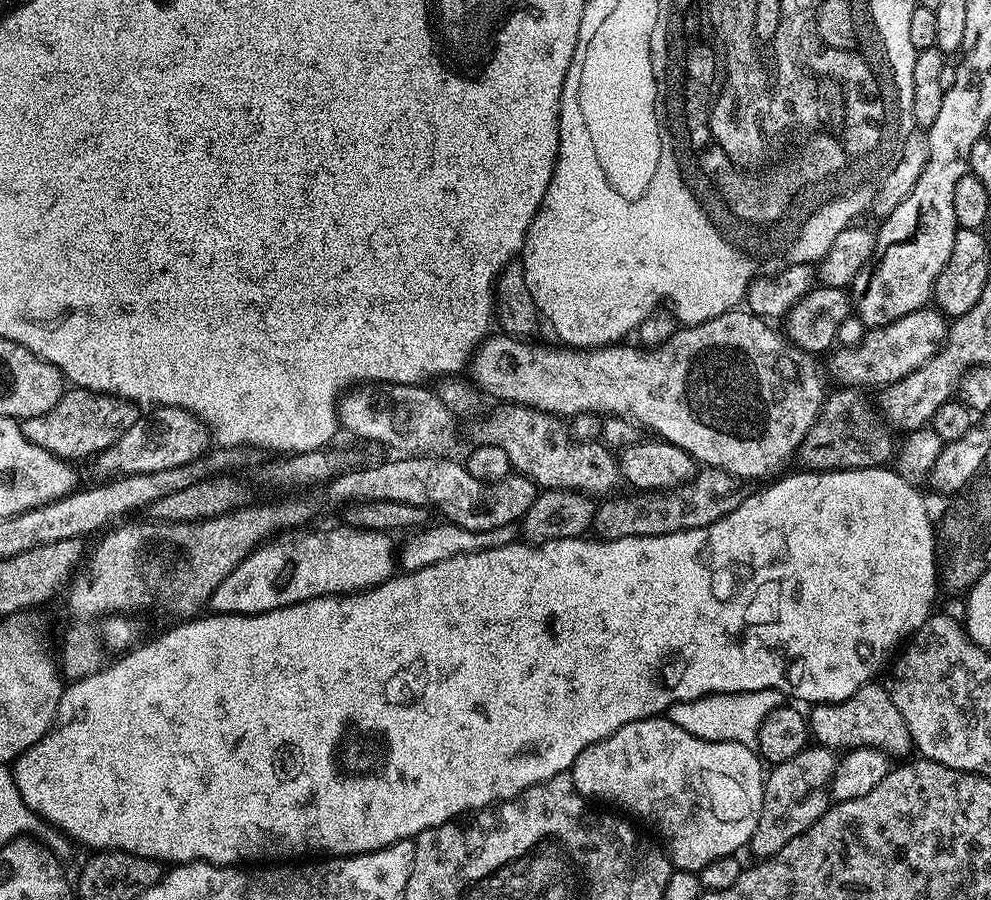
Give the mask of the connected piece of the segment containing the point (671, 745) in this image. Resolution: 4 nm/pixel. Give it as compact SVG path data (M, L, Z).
M660 716L630 722L602 742L586 746L572 763L570 771L581 796L617 804L625 808L620 810L637 821L656 823L665 836L662 844L673 869L681 872L698 874L702 866L714 862L714 858L737 855L741 851L739 848L751 841L754 826L758 826L758 814L762 814L766 768L751 747L732 741L703 741Z

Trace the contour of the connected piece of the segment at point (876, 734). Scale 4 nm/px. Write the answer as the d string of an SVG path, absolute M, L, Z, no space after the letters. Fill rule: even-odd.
M876 682L863 684L854 695L837 704L811 705L807 718L811 739L822 748L851 750L863 746L893 754L911 743L898 706L894 706L887 687L879 688Z

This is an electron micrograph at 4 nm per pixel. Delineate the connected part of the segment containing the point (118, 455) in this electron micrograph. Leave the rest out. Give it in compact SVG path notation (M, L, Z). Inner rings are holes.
M159 406L153 407L149 412L152 412L149 416L141 415L136 419L134 426L130 426L130 430L126 430L126 434L118 438L118 442L106 446L106 450L91 457L90 465L92 464L92 472L96 475L97 481L114 480L118 476L132 474L154 474L158 470L174 470L174 466L186 466L186 462L194 462L209 451L210 433L196 416L191 416L181 408Z

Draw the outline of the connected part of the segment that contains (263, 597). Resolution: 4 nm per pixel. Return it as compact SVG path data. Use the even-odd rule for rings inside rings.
M340 526L329 532L296 534L293 540L276 538L256 548L222 580L212 595L211 611L226 616L261 616L263 612L285 608L324 596L359 594L368 588L377 588L394 575L398 568L398 556L392 552L393 538L387 531L368 531L364 528Z

